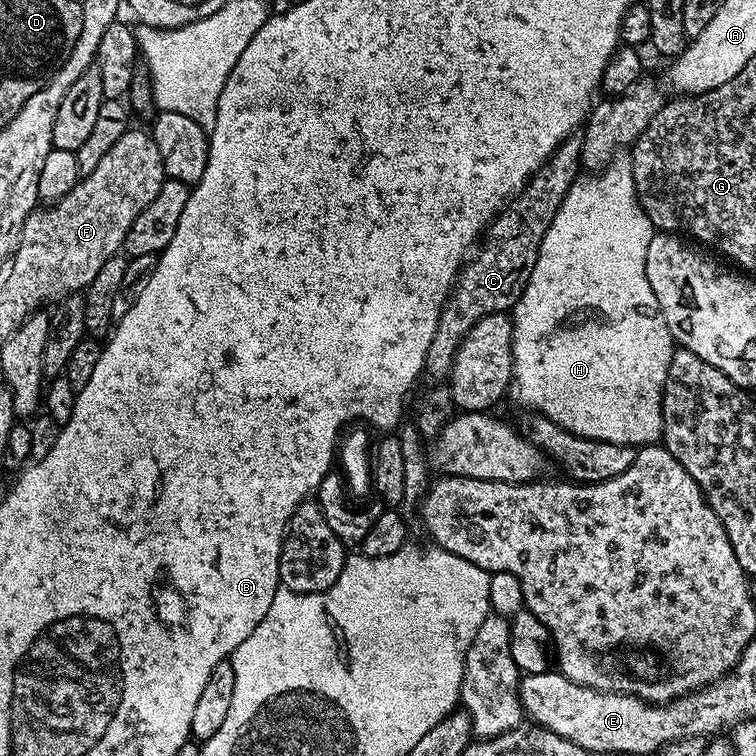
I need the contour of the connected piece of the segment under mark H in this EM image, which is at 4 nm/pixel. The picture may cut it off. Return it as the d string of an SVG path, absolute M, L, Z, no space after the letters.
M615 158L609 163L591 174L581 175L572 183L570 190L566 194L566 198L562 198L562 206L558 206L558 214L554 214L554 222L550 222L550 230L546 230L546 238L542 238L542 246L538 250L538 262L534 262L534 270L530 274L530 278L526 282L526 290L522 294L522 298L518 298L518 302L510 310L512 318L512 353L514 354L514 366L512 367L512 386L510 389L511 399L516 399L518 403L532 414L539 414L550 418L550 422L554 422L559 428L565 428L567 432L572 432L575 436L582 438L590 438L591 440L601 440L602 442L614 442L615 444L631 444L633 446L643 446L645 444L657 443L663 437L664 423L662 422L662 390L666 382L666 370L670 370L670 358L674 351L674 341L670 330L666 326L666 318L662 318L662 310L658 306L658 298L654 298L654 290L650 290L650 282L646 282L646 246L650 246L650 238L654 234L654 229L650 218L642 210L640 200L636 197L636 187L634 186L634 174L632 173L631 159Z

